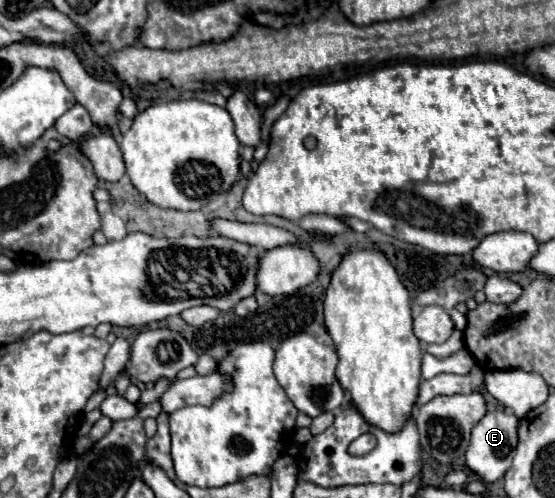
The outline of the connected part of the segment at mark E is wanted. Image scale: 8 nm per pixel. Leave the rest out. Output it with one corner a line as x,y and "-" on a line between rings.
500,410
500,412
488,412
472,428
470,446
468,446
468,452
466,452
466,466
472,472
476,472
478,476
482,476
484,482
498,480
510,468
512,458
514,458
514,450
516,450
516,428
518,428
518,422
520,420
516,416
512,416
512,412

